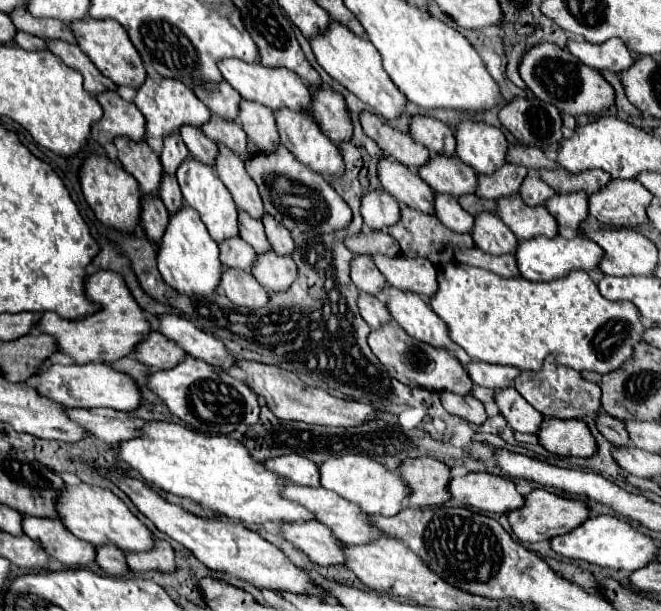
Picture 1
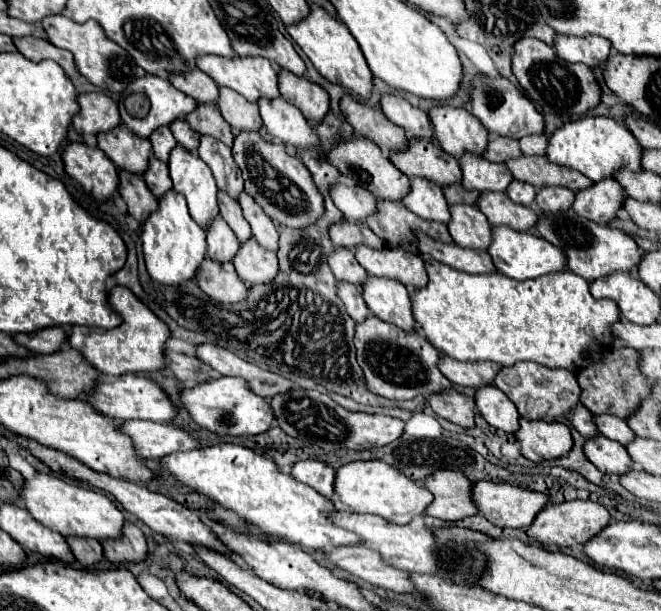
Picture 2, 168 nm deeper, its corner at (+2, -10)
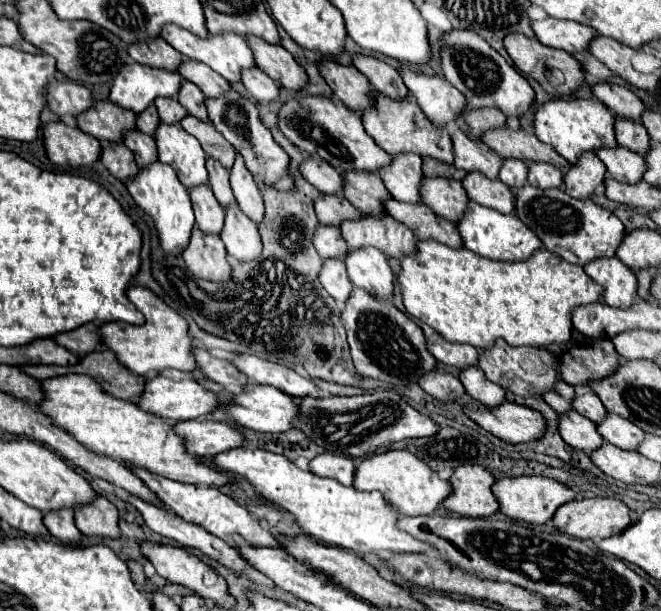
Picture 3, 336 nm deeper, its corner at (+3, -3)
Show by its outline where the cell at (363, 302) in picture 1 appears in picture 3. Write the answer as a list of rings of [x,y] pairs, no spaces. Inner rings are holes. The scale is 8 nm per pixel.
[[[324,259],[322,261],[320,283],[338,303],[344,303],[350,297],[352,283],[350,283],[350,279],[346,275],[346,267],[340,259]]]

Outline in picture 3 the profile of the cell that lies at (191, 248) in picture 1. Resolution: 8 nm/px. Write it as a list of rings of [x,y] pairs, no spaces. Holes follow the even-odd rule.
[[[156,161],[150,167],[142,167],[138,171],[136,177],[128,179],[126,183],[128,193],[134,197],[134,201],[154,219],[158,235],[160,235],[160,243],[162,249],[170,255],[176,249],[184,249],[188,245],[192,227],[194,223],[194,211],[192,211],[192,203],[188,197],[188,189],[176,179],[176,173],[172,167]]]

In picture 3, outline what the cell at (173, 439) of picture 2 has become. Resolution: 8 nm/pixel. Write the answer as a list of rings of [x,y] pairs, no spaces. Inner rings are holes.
[[[182,421],[174,423],[176,433],[186,439],[190,453],[198,457],[216,457],[218,453],[230,451],[232,447],[242,447],[246,437],[236,427],[222,421]]]

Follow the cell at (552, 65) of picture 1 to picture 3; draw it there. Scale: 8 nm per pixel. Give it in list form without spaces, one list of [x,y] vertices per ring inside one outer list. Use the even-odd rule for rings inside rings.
[[[506,35],[504,47],[506,47],[510,59],[514,61],[514,67],[520,73],[536,79],[550,97],[568,97],[572,93],[576,93],[578,87],[584,85],[584,73],[582,73],[580,63],[566,51],[556,51],[552,47],[544,47],[538,39],[526,37],[526,35]]]

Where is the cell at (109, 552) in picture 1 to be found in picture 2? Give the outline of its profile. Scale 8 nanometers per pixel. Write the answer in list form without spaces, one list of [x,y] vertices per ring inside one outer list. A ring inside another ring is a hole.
[[[67,538],[75,558],[83,564],[83,566],[95,566],[99,564],[105,554],[103,554],[103,546],[99,540],[91,540],[91,538]]]

